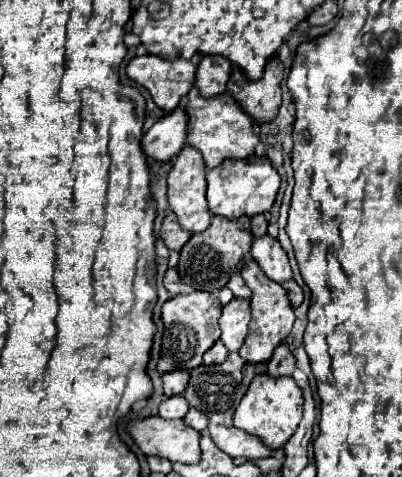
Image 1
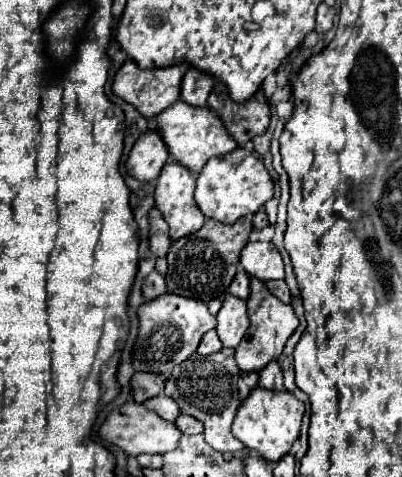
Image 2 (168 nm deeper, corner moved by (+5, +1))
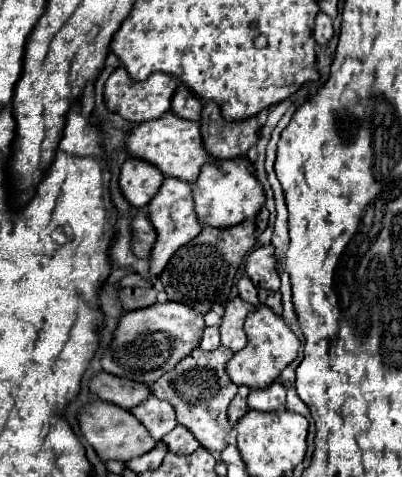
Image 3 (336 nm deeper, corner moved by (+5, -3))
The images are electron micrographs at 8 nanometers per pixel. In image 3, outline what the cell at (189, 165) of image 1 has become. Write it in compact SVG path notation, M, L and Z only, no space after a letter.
M165 177L161 189L157 191L157 195L149 201L147 205L149 211L149 219L157 231L157 243L153 245L151 251L151 275L157 277L167 261L171 259L171 255L185 243L189 243L195 235L199 235L201 231L201 223L195 215L195 207L193 207L193 199L191 199L191 185L185 181L179 181L175 177Z

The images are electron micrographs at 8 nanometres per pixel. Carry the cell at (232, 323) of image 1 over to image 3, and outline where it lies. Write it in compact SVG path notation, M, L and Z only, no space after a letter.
M235 297L233 301L227 303L225 313L223 313L223 323L219 327L221 333L221 345L229 347L231 351L239 351L245 347L245 331L243 331L243 323L245 317L253 311L255 307L245 303L243 299Z

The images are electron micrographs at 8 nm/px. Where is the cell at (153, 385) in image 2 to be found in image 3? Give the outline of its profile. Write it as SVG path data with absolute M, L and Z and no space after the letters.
M99 371L91 379L91 391L97 393L99 399L111 401L123 409L137 407L143 399L151 397L151 389L145 383L135 383L131 379L119 379L117 375L109 375L105 371Z

